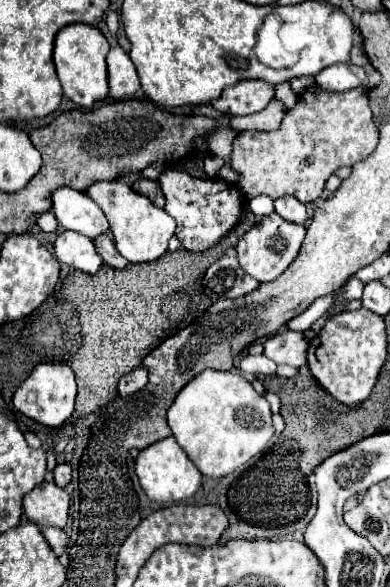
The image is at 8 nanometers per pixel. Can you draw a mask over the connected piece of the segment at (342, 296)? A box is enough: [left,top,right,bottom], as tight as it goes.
[310,276,364,338]

